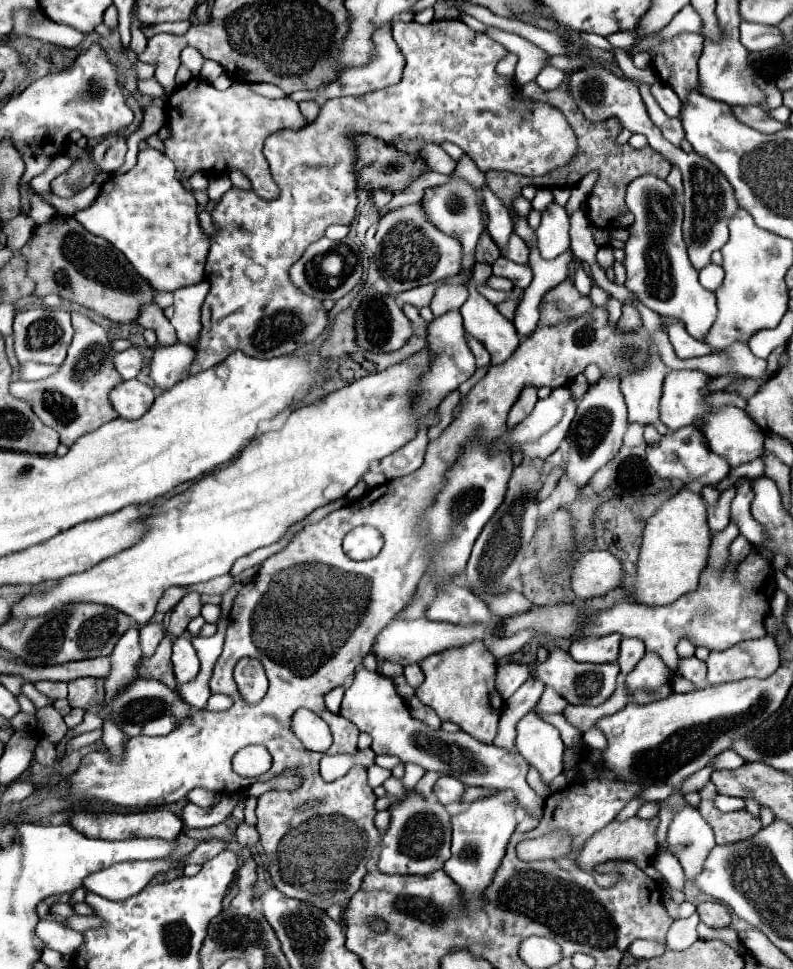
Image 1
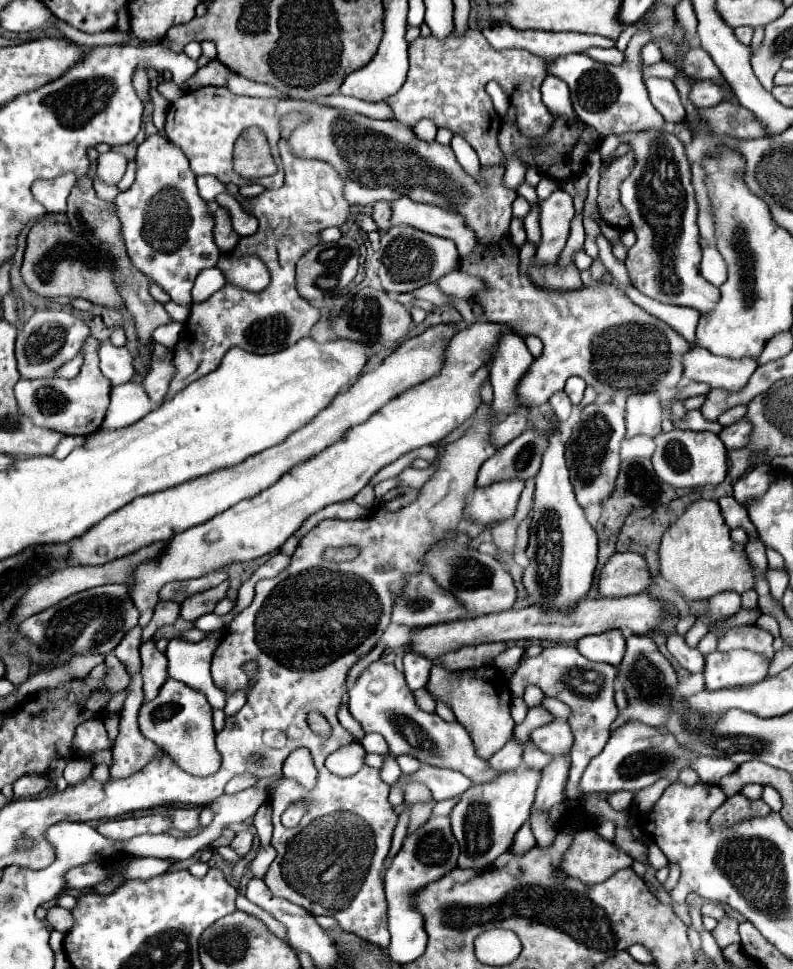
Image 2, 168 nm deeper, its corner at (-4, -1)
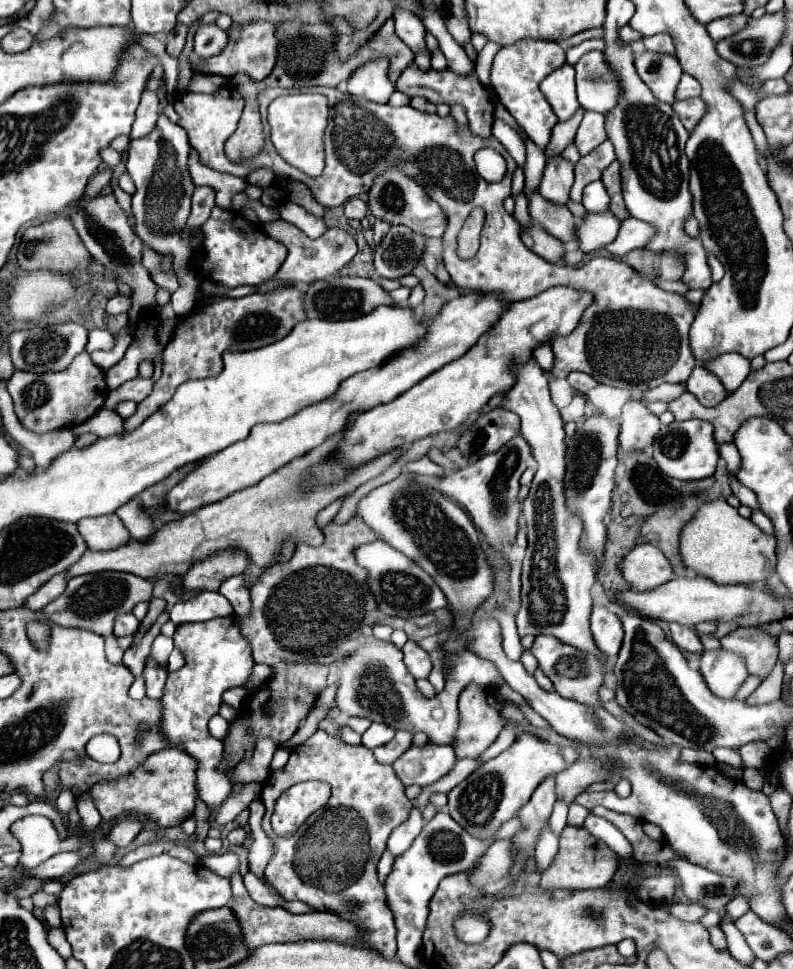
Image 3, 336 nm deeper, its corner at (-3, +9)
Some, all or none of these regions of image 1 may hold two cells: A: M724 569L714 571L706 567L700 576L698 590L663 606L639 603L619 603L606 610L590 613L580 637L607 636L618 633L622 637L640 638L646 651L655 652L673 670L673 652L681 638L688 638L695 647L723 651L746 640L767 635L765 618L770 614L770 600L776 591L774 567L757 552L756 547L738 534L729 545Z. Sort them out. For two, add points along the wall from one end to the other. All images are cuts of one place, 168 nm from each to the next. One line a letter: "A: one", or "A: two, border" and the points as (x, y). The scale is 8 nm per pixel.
A: one

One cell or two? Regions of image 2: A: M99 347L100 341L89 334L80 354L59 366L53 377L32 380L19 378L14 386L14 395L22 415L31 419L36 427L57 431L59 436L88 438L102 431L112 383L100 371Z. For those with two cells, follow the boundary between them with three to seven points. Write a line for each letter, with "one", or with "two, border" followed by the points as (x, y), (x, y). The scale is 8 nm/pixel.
A: two, border (80, 354), (82, 355), (82, 362), (74, 376), (66, 378), (53, 377)

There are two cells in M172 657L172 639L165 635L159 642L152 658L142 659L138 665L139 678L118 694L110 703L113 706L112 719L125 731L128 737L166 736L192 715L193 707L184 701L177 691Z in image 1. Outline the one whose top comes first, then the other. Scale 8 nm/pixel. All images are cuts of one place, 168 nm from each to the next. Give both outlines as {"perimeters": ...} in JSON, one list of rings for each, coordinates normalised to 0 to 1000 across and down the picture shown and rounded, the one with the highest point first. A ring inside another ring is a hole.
{"perimeters":[[[[208,655],[201,663],[192,679],[178,681],[177,686],[174,686],[175,699],[202,702],[212,710],[222,710],[224,706],[219,698],[216,678],[217,659]]],[[[175,699],[149,716],[139,725],[142,729],[141,742],[158,754],[161,761],[169,760],[209,760],[227,749],[242,738],[243,730],[232,723],[222,710],[212,710],[202,702]]]]}

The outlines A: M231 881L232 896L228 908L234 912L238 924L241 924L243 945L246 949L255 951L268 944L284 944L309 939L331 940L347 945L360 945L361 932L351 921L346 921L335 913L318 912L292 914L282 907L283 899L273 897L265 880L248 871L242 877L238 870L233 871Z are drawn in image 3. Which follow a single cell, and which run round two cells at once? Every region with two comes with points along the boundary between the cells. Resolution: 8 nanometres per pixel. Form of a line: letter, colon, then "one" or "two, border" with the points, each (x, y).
A: two, border (243, 877), (242, 881), (245, 889), (256, 902), (267, 906), (281, 906)

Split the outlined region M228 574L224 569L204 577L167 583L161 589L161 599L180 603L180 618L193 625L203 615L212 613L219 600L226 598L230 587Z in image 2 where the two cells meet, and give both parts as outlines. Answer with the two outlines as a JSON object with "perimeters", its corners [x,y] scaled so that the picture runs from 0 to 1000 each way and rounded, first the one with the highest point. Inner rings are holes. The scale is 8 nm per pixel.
{"perimeters":[[[[286,587],[270,589],[257,595],[246,598],[218,600],[207,604],[203,608],[203,618],[213,618],[230,623],[236,616],[274,606],[277,602],[288,600]]],[[[288,599],[277,602],[274,606],[267,606],[267,608],[236,616],[227,624],[227,638],[241,642],[243,645],[245,641],[248,641],[256,635],[267,633],[275,620],[285,617],[285,610],[290,606],[289,602]]]]}

